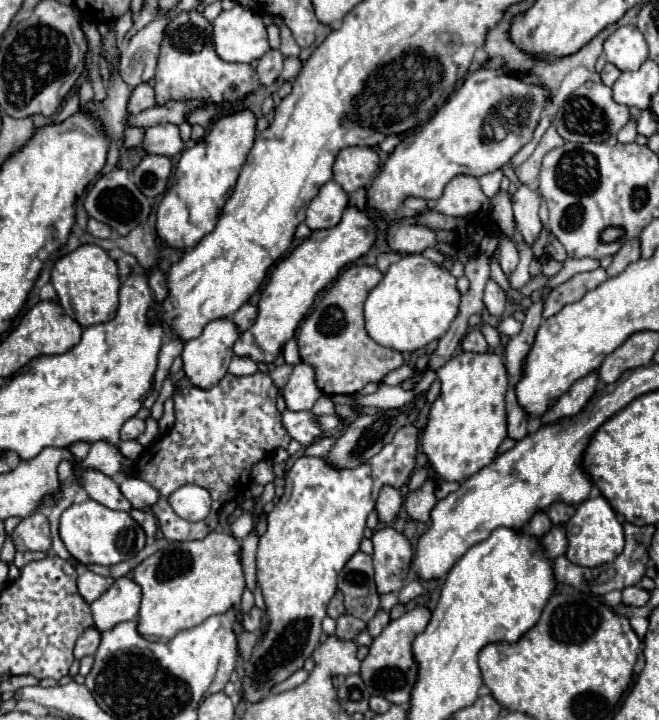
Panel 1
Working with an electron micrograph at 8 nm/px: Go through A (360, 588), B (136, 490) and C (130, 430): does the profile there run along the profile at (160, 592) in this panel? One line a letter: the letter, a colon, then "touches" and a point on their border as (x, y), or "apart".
A: apart
B: apart
C: apart

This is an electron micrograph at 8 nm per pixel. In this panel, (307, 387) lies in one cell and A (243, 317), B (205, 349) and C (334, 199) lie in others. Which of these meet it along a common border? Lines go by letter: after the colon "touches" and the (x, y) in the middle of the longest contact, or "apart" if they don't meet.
A: apart
B: apart
C: apart

